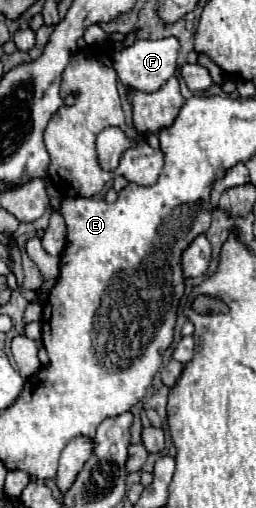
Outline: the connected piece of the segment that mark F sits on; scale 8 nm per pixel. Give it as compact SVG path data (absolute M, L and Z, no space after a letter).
M170 36L170 38L160 38L160 40L136 40L132 46L120 50L114 54L114 70L122 84L134 86L144 92L154 92L158 90L170 76L176 74L176 58L180 52L180 40Z

